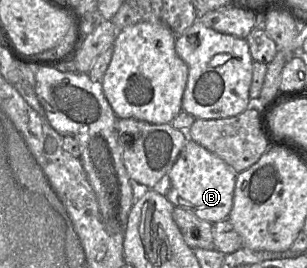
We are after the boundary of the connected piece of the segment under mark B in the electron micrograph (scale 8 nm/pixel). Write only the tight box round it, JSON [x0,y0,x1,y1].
[165,139,237,223]

